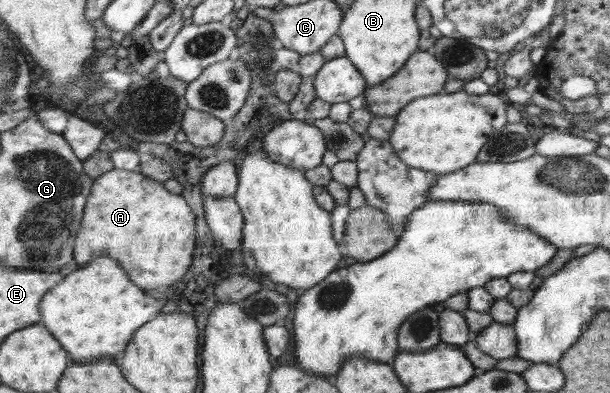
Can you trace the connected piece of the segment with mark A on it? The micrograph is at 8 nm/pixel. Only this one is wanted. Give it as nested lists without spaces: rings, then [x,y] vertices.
[[[118,169],[102,175],[95,181],[94,191],[90,195],[90,207],[86,209],[86,219],[82,225],[82,235],[78,235],[78,251],[76,261],[86,265],[102,255],[110,255],[122,261],[128,275],[134,277],[134,283],[144,287],[147,291],[156,289],[162,291],[174,286],[190,272],[194,255],[198,249],[196,244],[196,215],[189,200],[183,194],[172,193],[164,187],[164,183],[140,170],[130,171]]]

